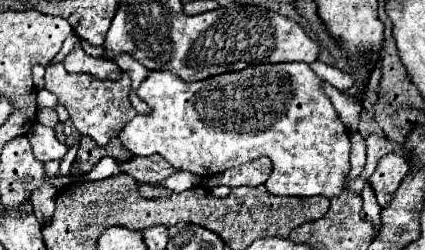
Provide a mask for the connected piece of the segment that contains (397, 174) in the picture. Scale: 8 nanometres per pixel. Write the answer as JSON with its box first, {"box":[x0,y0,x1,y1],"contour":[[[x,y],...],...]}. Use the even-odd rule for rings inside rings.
{"box":[368,154,408,208],"contour":[[[386,154],[384,158],[380,158],[380,162],[368,182],[382,208],[386,208],[390,204],[392,194],[398,190],[398,186],[406,178],[406,174],[408,174],[408,162],[400,154]]]}

